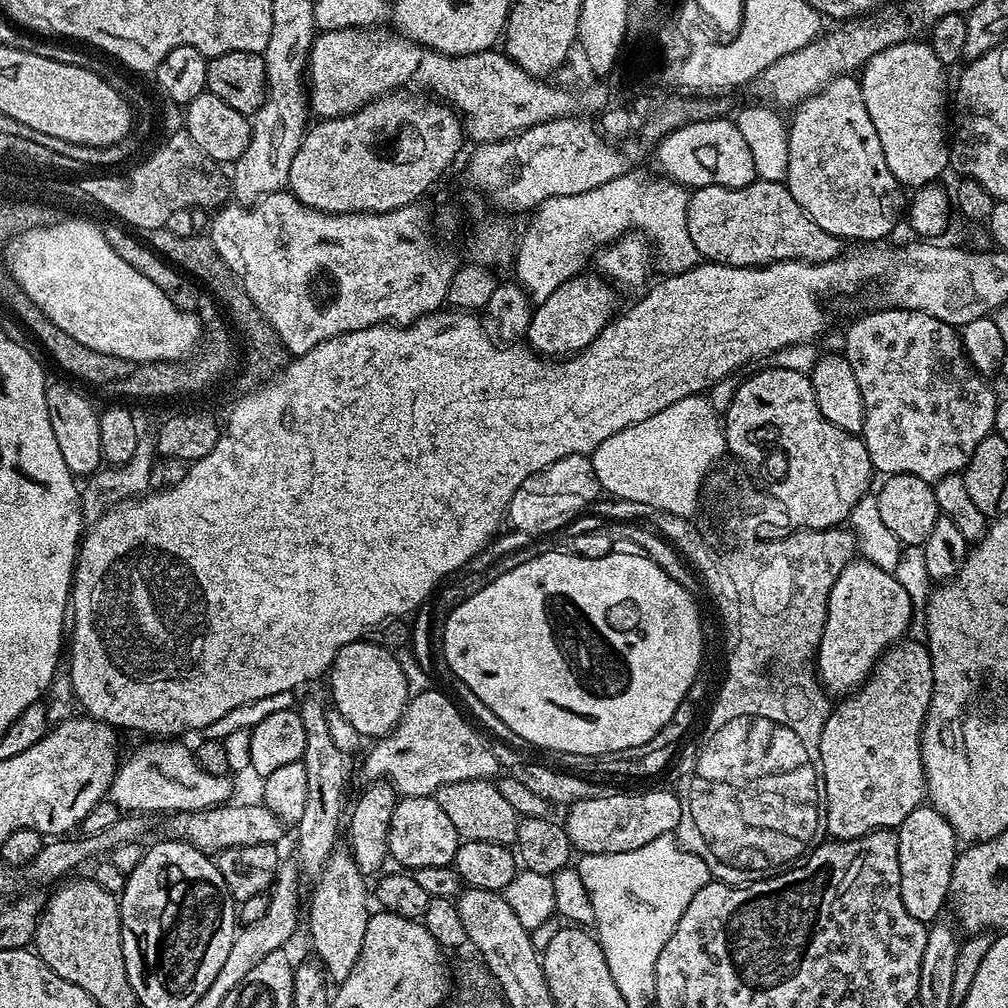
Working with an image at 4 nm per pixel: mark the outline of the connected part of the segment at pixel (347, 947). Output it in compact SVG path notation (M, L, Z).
M337 847L336 851L330 854L326 866L319 876L315 877L316 889L312 892L312 902L306 906L306 920L308 916L308 936L312 939L312 948L315 959L319 961L333 985L340 985L354 970L354 962L358 962L358 954L362 954L362 938L366 938L366 926L369 924L370 908L367 900L370 900L370 884L367 884L365 873L358 870L351 852L347 847Z

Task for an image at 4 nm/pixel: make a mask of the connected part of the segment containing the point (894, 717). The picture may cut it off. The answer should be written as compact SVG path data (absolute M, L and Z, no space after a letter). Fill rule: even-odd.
M905 638L898 644L892 645L879 660L876 667L867 680L855 689L851 694L845 695L840 705L833 707L828 713L822 738L820 739L820 778L822 781L822 791L824 793L824 826L827 835L833 841L853 840L859 836L865 836L871 832L876 832L880 828L897 829L900 823L910 814L910 810L921 807L926 800L926 789L924 786L924 767L922 766L922 754L920 753L920 735L924 729L924 719L930 706L930 698L934 690L934 670L932 669L932 659L928 653L927 643L916 638Z

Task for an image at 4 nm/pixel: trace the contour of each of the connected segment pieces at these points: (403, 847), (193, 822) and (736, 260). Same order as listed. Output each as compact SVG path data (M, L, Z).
M406 796L397 799L396 809L390 818L388 835L388 854L393 861L397 860L404 870L415 870L420 867L448 866L456 859L456 851L462 843L460 836L450 823L442 806L431 796Z
M229 802L214 808L204 808L201 812L177 812L172 824L171 835L185 844L193 844L209 854L218 854L234 846L258 846L259 844L281 843L286 825L264 803L236 804Z
M761 180L741 188L726 186L706 186L697 188L688 197L686 226L690 230L690 242L700 251L705 261L725 264L735 268L759 268L765 264L781 264L784 260L801 260L804 264L830 262L841 255L842 241L834 234L826 234L814 218L810 218L794 202L787 183L778 180Z

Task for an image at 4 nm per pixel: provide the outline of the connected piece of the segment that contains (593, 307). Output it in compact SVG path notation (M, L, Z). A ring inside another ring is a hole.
M577 274L562 282L562 286L558 286L552 291L550 298L546 298L546 302L533 307L532 321L526 333L527 343L533 352L545 358L575 356L588 346L608 323L613 315L613 289L599 275L584 275Z

